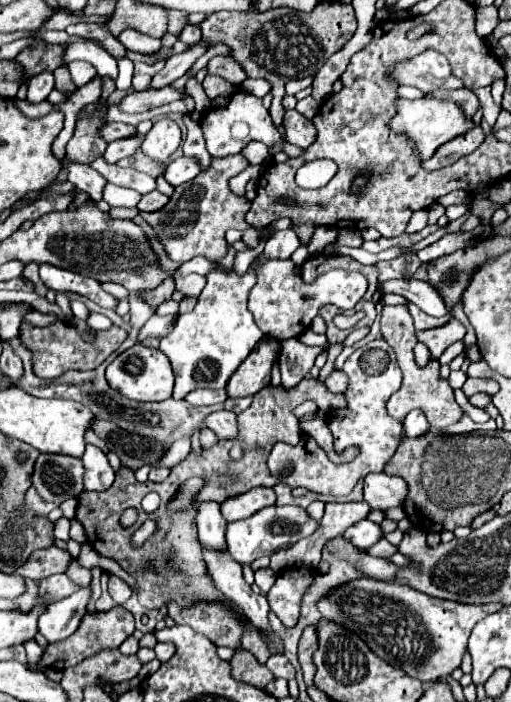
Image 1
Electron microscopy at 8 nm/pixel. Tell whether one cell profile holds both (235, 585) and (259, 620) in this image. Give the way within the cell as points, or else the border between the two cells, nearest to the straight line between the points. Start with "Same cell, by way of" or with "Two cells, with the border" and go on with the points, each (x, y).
Same cell, by way of (249, 602)

